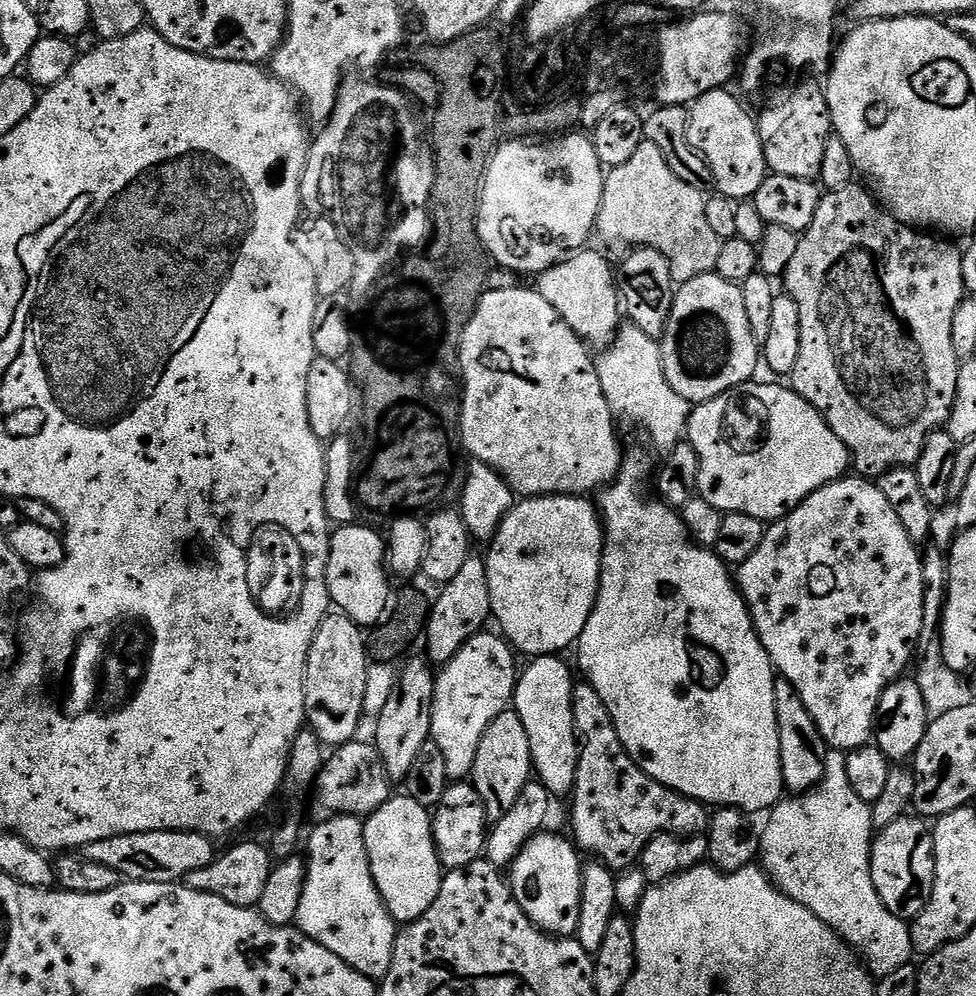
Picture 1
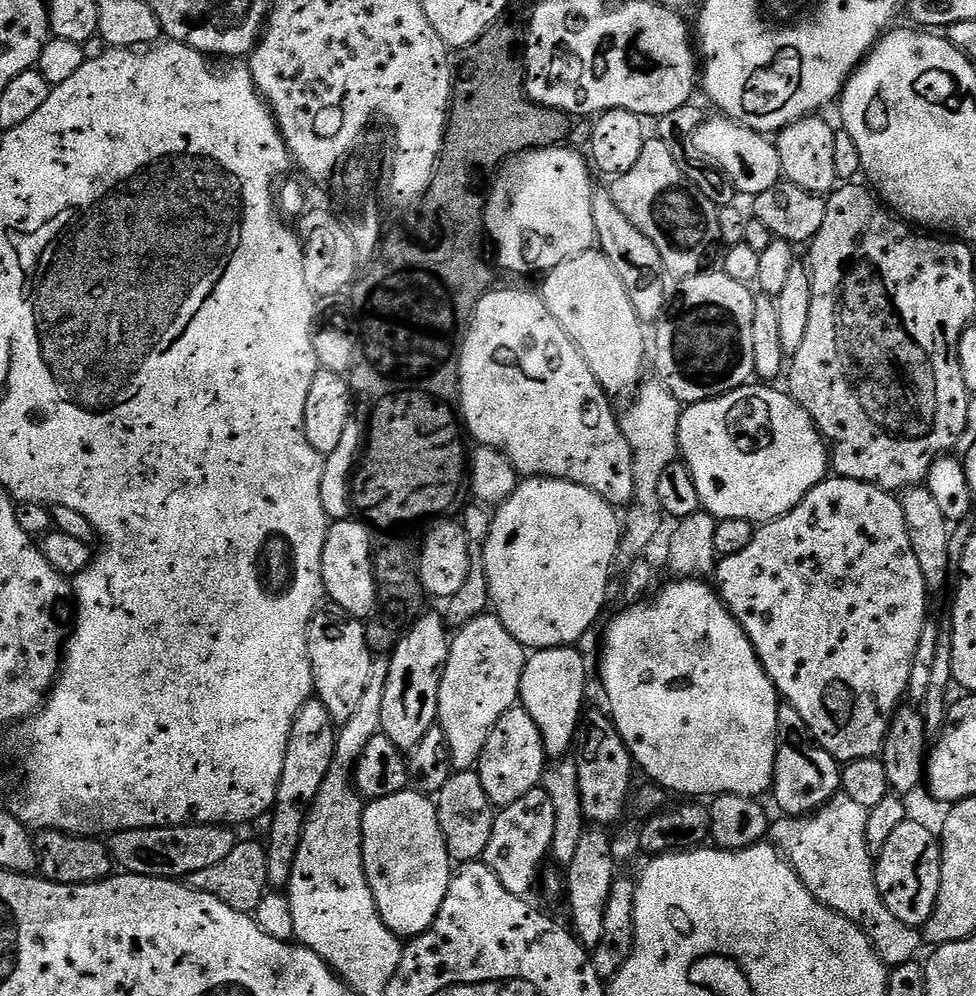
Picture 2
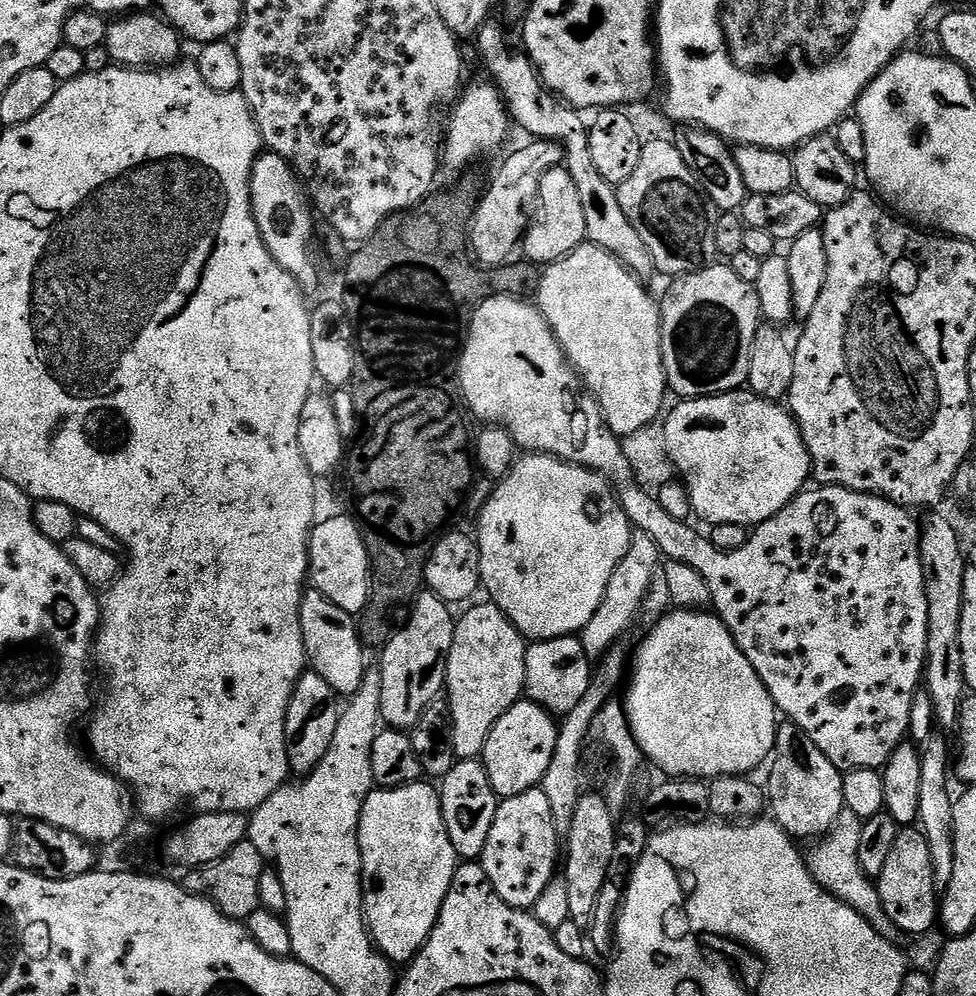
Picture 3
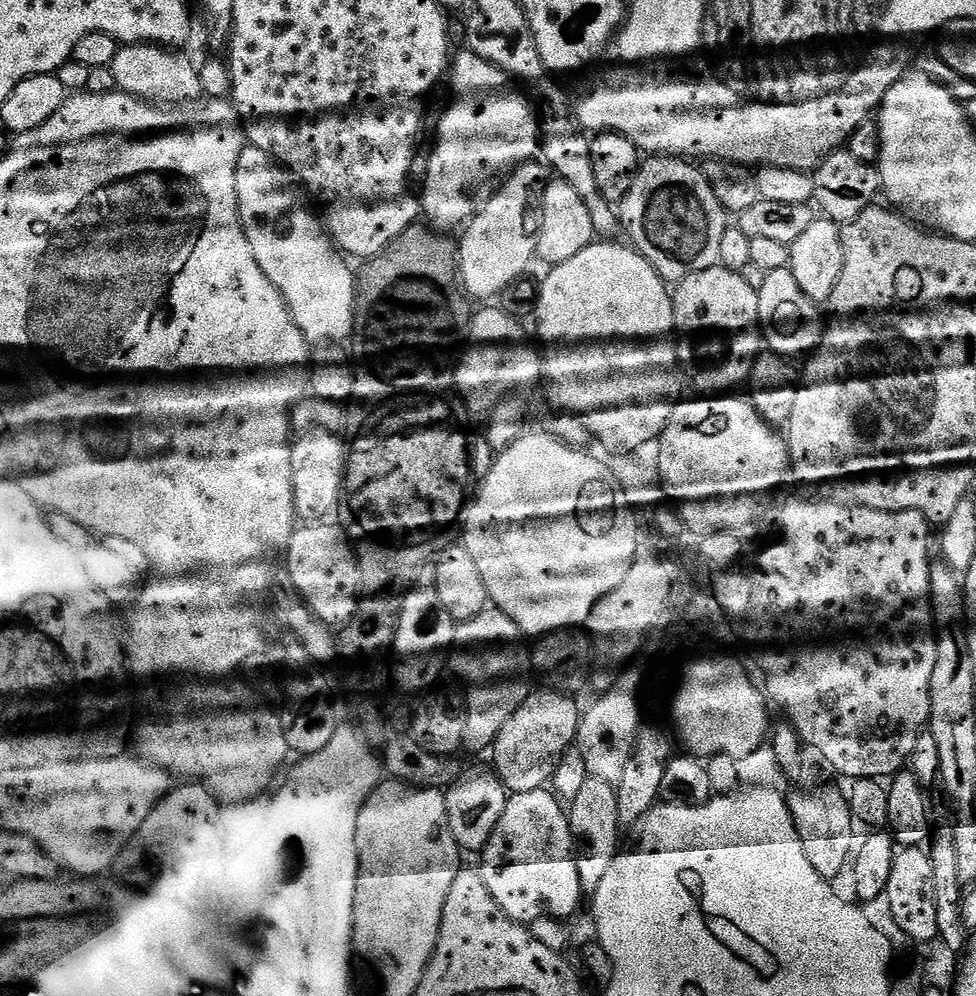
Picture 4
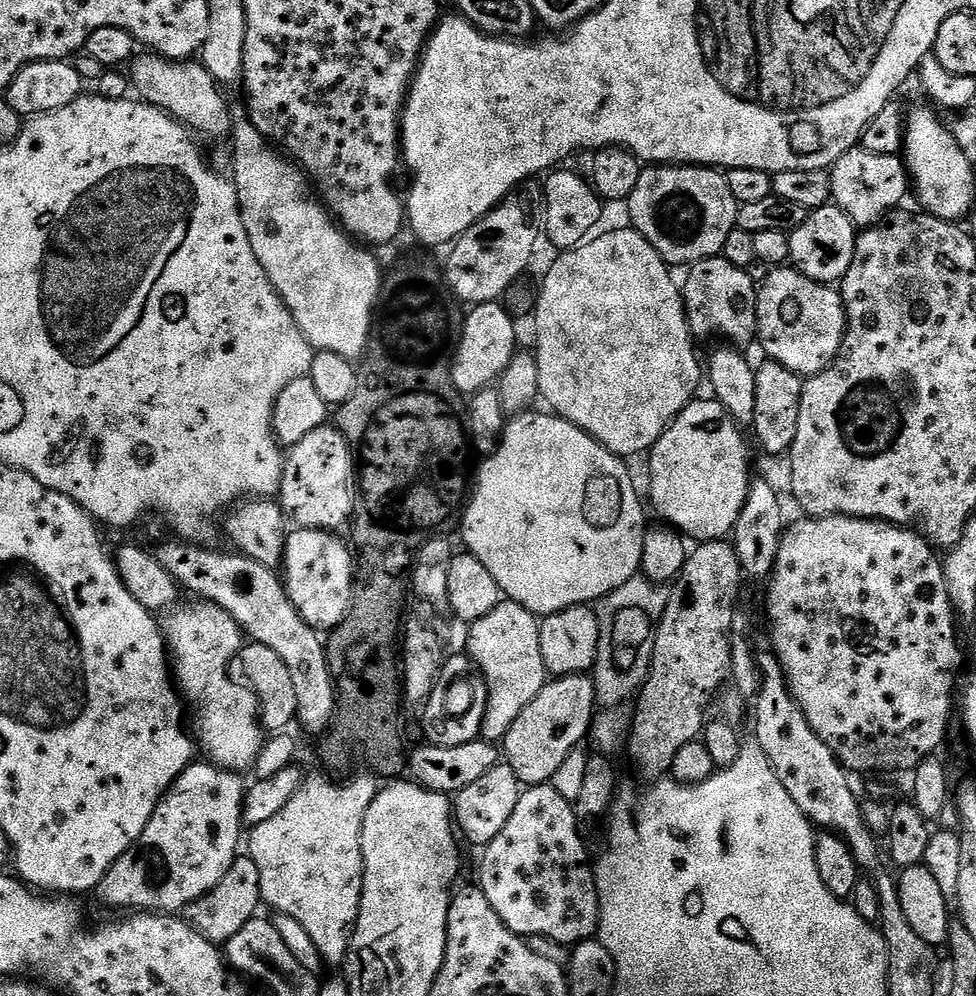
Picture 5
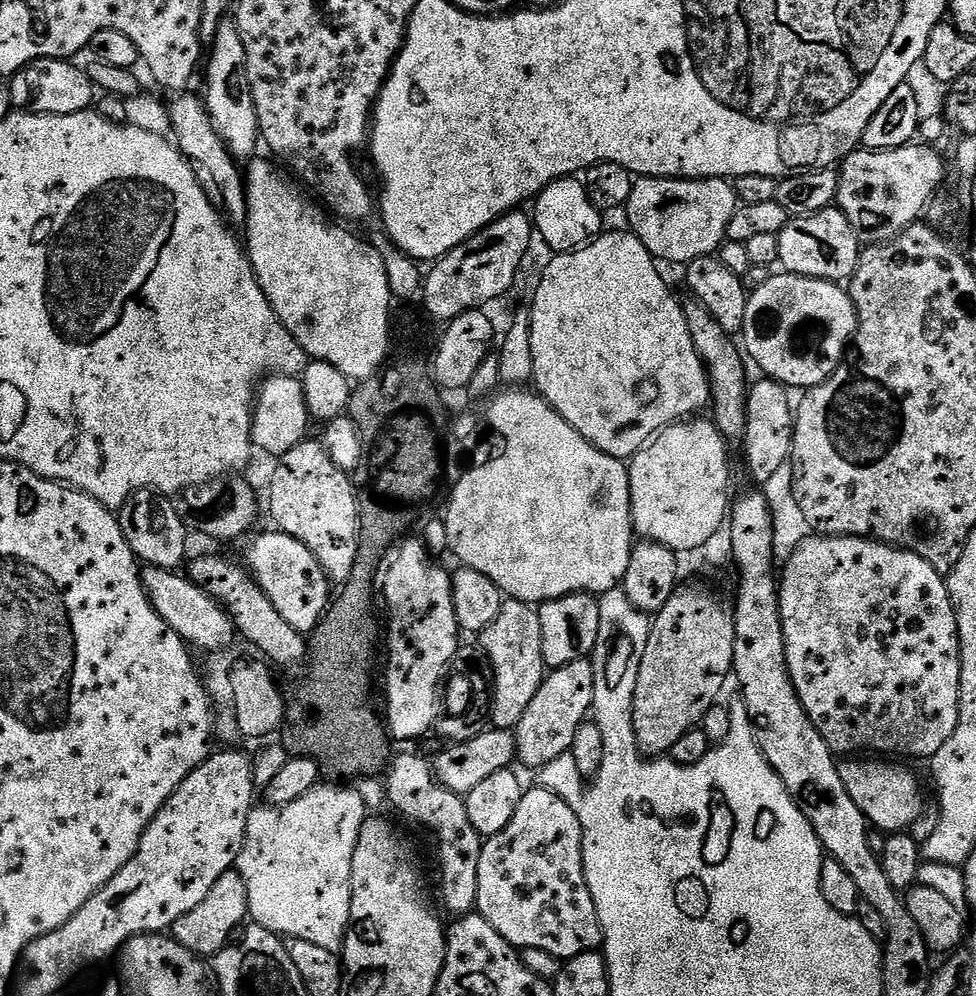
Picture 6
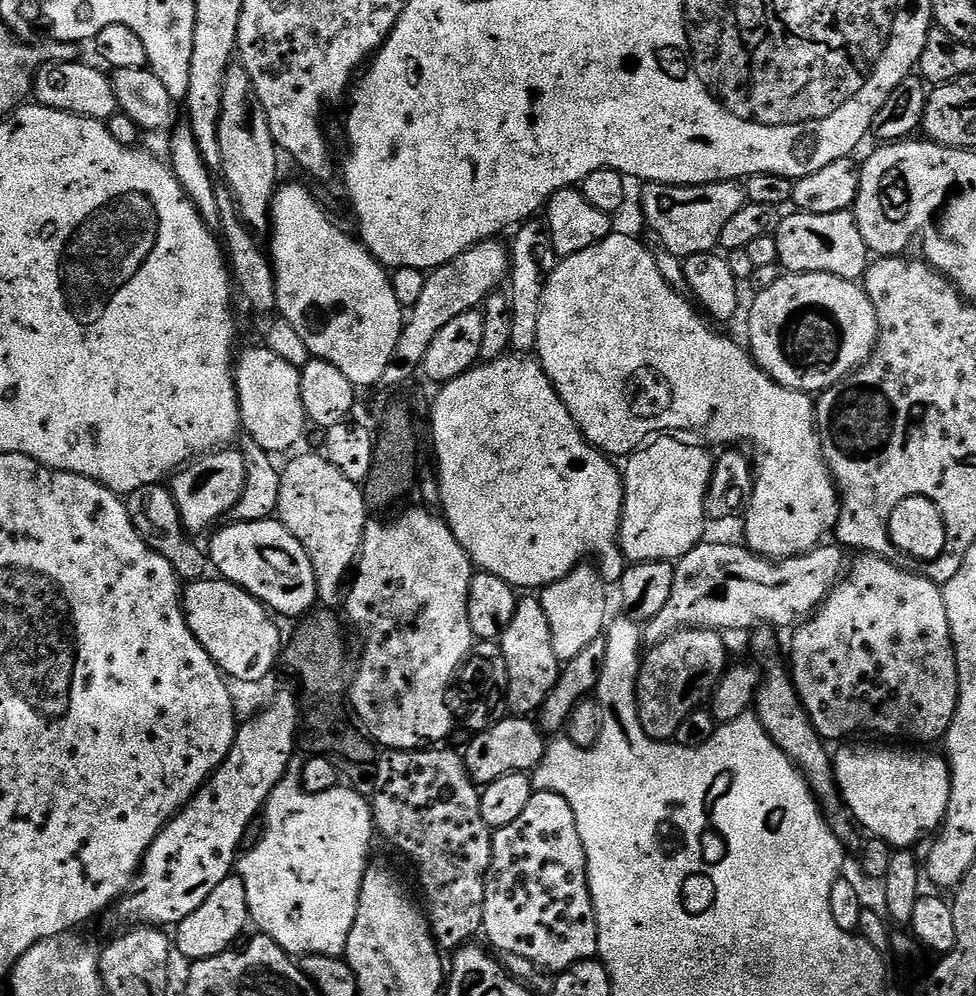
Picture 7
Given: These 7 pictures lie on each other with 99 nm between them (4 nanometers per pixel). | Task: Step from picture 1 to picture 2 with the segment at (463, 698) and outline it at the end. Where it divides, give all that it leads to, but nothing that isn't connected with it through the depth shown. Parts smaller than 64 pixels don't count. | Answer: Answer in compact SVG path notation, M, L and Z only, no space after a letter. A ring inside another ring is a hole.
M494 614L476 616L468 624L460 626L450 643L448 661L442 674L441 692L438 694L438 726L446 734L446 742L450 742L453 769L467 772L479 765L486 738L490 738L490 730L494 730L498 718L502 718L506 710L517 707L526 649L516 641L514 634L510 634L510 630L506 630L506 626L502 626L502 622Z

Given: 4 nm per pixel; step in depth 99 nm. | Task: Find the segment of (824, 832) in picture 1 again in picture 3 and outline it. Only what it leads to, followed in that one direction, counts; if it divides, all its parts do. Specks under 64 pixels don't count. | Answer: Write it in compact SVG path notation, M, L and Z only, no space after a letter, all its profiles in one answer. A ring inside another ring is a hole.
M844 811L838 823L834 825L831 832L819 842L813 843L809 852L806 852L808 869L810 874L830 895L846 902L862 918L866 918L883 936L892 938L897 935L897 930L890 922L886 910L880 901L880 891L876 889L871 877L868 877L859 865L859 836L862 821L854 813Z

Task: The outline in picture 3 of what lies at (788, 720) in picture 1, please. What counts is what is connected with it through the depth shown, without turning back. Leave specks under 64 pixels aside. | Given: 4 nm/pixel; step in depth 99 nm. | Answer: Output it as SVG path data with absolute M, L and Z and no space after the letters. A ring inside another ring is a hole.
M791 722L781 723L776 729L776 747L771 764L772 773L766 783L771 819L797 842L812 842L827 836L846 811L843 798L845 773L836 768L834 762L814 746L814 742L810 742L810 734Z

